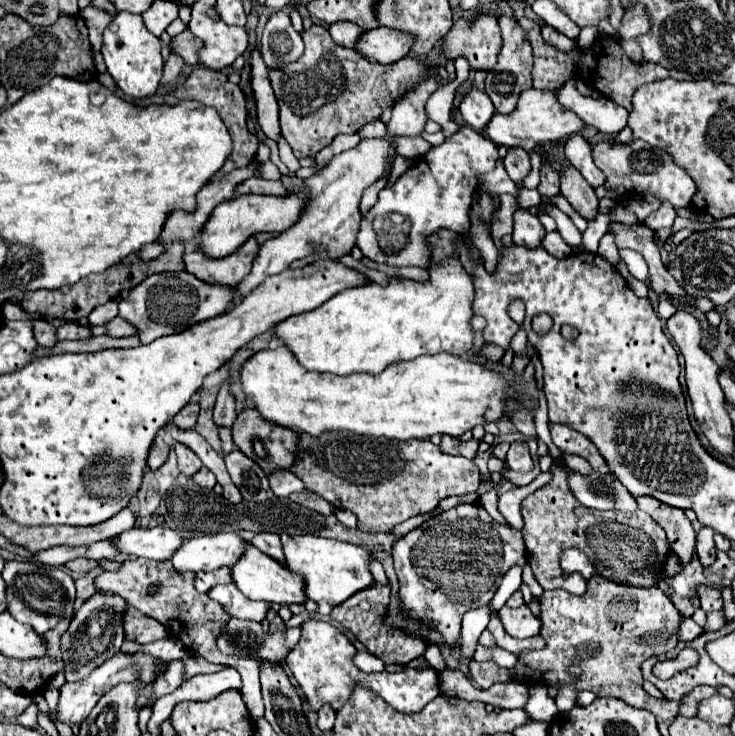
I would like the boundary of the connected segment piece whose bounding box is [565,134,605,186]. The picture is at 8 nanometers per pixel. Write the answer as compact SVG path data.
M581 134L569 136L565 140L565 156L571 162L571 166L575 166L591 186L601 186L605 182L603 172L593 164L591 144Z

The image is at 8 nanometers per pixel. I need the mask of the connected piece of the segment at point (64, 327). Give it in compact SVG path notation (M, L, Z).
M63 322L57 328L55 336L57 336L57 340L81 340L81 338L91 336L91 332L89 332L87 326L81 326L81 324L75 324L75 322Z

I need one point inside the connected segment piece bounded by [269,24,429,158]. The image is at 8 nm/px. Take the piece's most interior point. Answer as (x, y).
(330, 90)

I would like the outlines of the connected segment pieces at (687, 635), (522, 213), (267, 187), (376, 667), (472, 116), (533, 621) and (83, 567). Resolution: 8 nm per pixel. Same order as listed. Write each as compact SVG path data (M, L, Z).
M691 617L683 618L679 626L679 641L690 642L703 632L703 628L696 624Z
M517 210L513 214L515 226L513 226L513 242L517 246L527 246L527 248L537 248L545 236L545 228L537 220L535 214L527 210Z
M251 178L251 180L243 180L243 184L239 184L239 188L235 188L235 196L239 194L273 194L273 196L285 196L287 190L283 188L281 182L273 182L273 180L263 180L263 178Z
M359 652L355 656L355 664L357 668L365 670L365 672L379 672L385 670L385 662L381 658L375 658L371 652Z
M471 86L461 96L459 112L471 128L481 130L489 122L489 118L493 116L495 108L493 108L493 102L489 100L489 96L483 90L477 90L477 88Z
M503 606L499 610L499 618L507 634L513 638L531 638L531 636L537 636L541 630L541 620L527 606L521 606L521 608Z
M79 558L79 560L71 560L69 564L67 564L67 568L71 570L71 572L77 572L77 574L83 574L83 572L89 572L91 568L95 568L97 564L93 562L93 560L85 560L85 558Z

